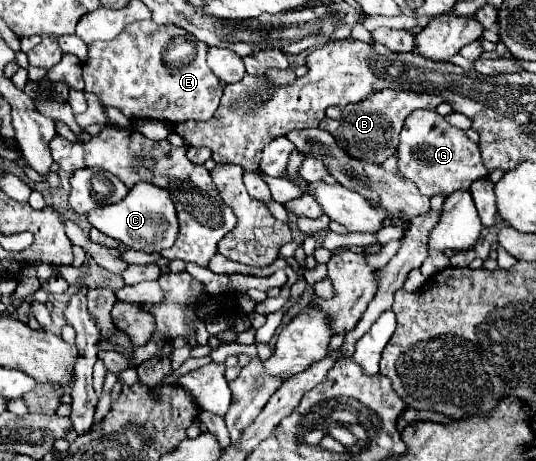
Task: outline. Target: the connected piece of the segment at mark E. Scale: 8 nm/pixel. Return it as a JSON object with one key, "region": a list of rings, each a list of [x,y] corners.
{"region":[[[153,20],[133,22],[109,42],[93,42],[83,64],[83,80],[85,92],[97,94],[103,104],[119,108],[129,120],[153,118],[171,124],[185,120],[209,120],[223,96],[221,80],[207,66],[207,44],[199,42],[193,34],[179,26],[157,26]]]}

